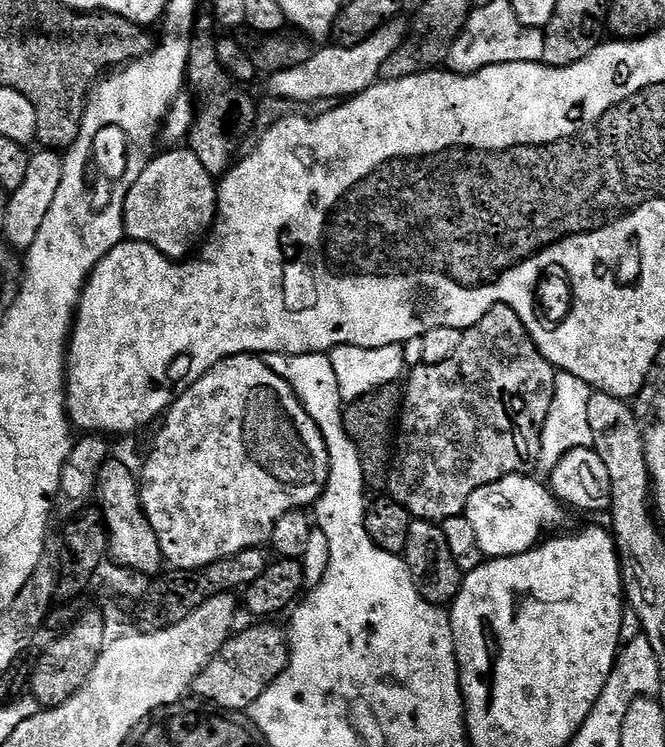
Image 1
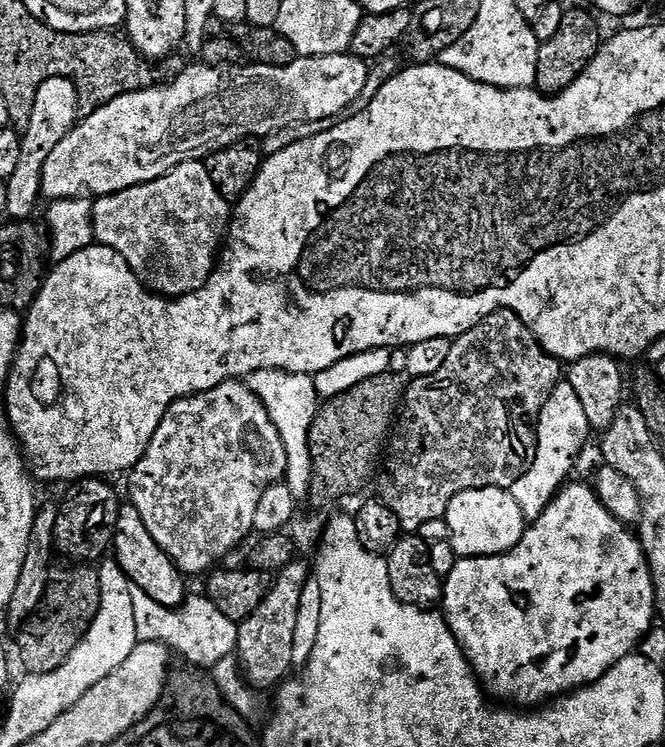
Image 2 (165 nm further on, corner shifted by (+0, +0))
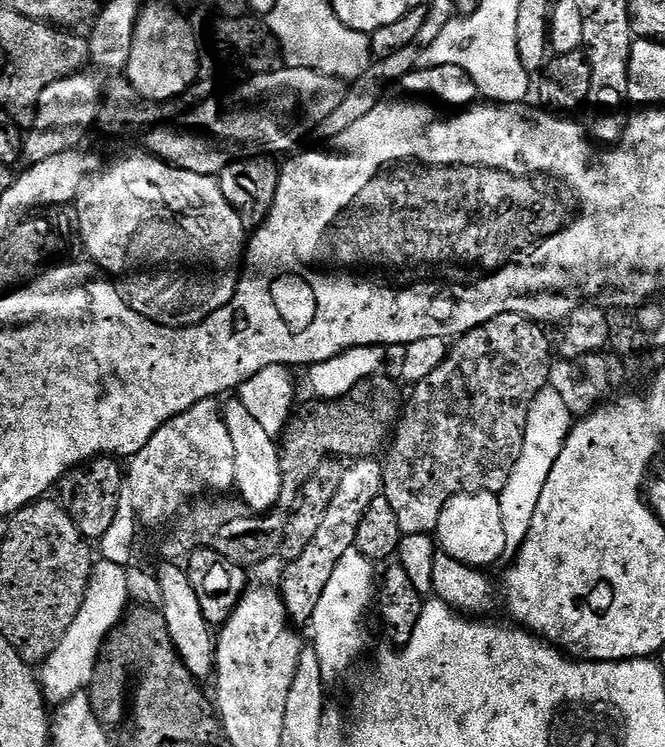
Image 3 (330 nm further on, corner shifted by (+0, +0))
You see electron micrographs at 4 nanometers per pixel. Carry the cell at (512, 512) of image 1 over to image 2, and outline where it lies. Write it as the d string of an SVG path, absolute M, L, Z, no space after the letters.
M475 488L458 494L450 502L444 520L450 526L452 548L460 558L499 556L501 552L511 552L524 536L526 527L522 506L518 506L507 488Z

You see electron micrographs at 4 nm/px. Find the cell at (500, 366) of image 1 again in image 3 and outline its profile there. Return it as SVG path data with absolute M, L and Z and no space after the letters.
M507 312L505 316L494 318L482 325L481 328L476 328L473 332L468 332L464 336L459 337L451 345L449 354L442 362L442 366L438 366L438 370L434 370L434 374L430 374L430 378L418 382L411 389L412 397L409 400L407 397L400 419L394 429L394 435L391 437L390 447L387 449L387 452L389 451L388 457L383 457L382 460L384 465L382 495L386 498L386 502L390 502L390 510L394 510L394 518L398 518L398 526L403 535L435 533L436 519L440 517L442 506L446 506L446 502L458 494L474 494L475 492L495 492L498 494L506 486L506 482L514 470L514 462L518 462L518 458L522 454L524 427L526 426L526 418L528 417L530 406L539 392L543 388L549 387L548 370L554 360L553 357L548 357L550 340L548 344L547 338L544 337L544 332L545 329L541 325L528 320L524 316L515 316L513 312Z

